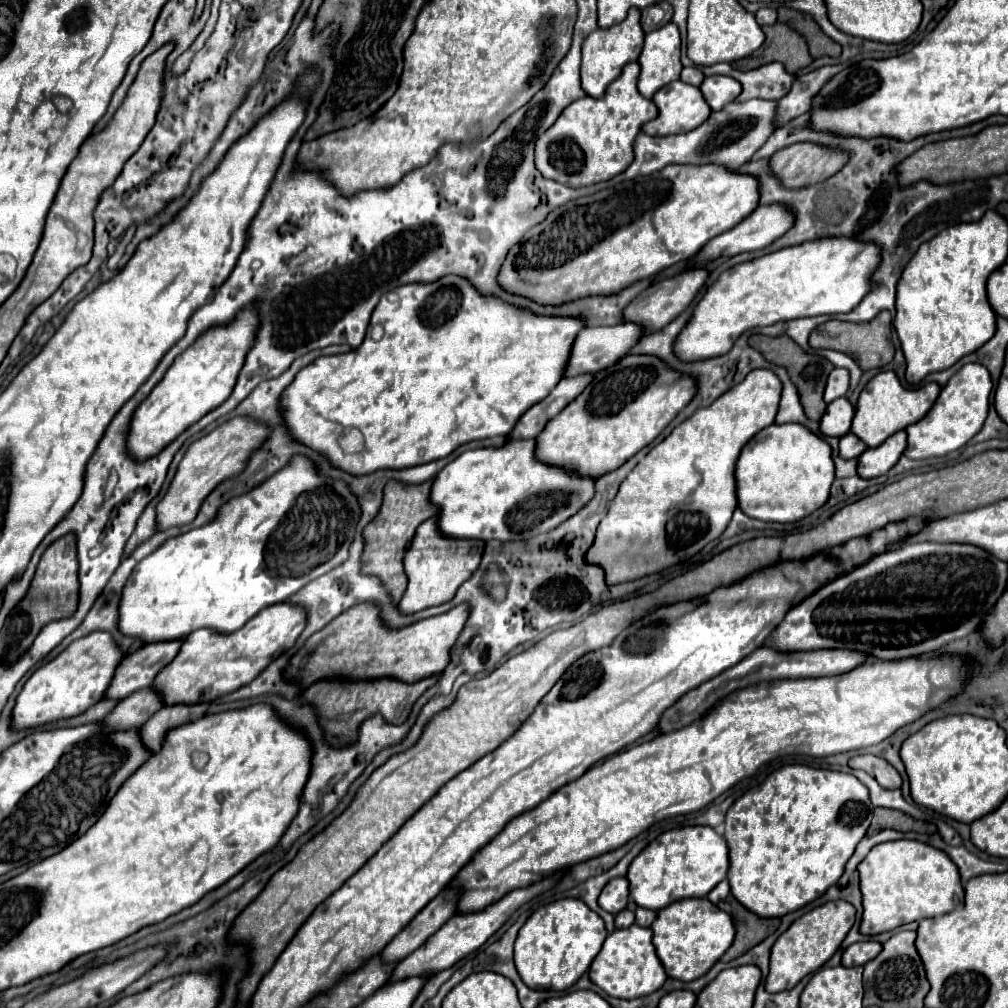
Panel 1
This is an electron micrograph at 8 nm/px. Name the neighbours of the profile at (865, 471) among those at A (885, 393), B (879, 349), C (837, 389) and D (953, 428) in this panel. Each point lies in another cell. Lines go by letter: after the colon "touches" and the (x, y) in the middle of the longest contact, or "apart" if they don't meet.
A: touches (886, 439)
B: apart
C: apart
D: touches (906, 441)

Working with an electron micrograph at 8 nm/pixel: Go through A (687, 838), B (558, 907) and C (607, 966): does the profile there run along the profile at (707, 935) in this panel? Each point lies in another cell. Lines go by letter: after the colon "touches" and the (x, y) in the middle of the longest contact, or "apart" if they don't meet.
A: touches (681, 899)
B: apart
C: touches (656, 953)

